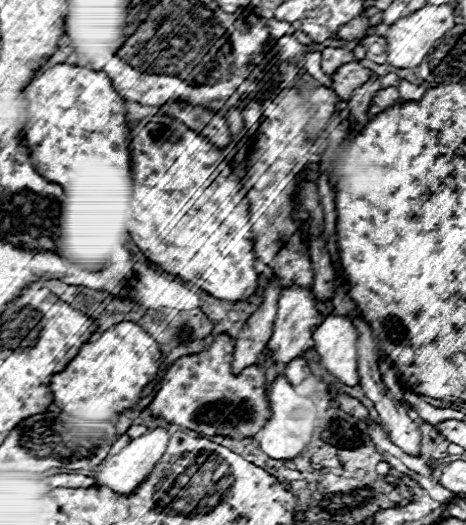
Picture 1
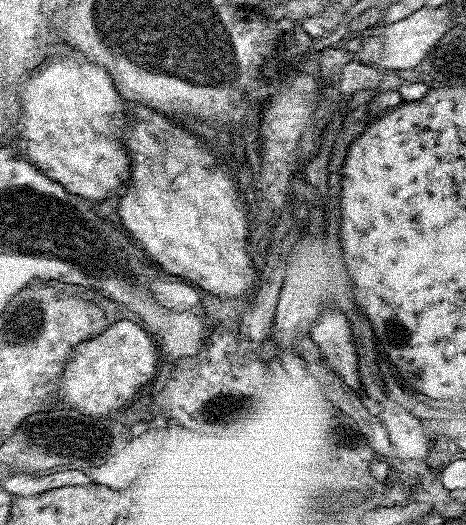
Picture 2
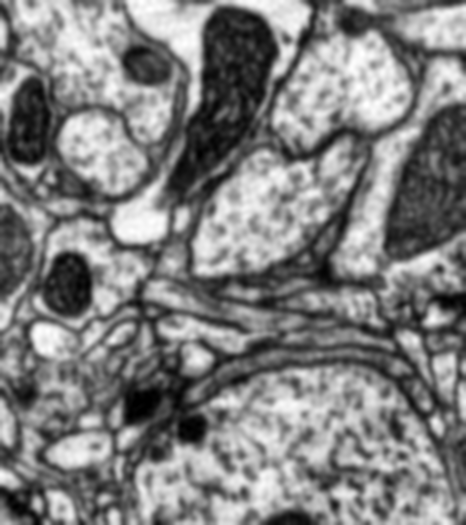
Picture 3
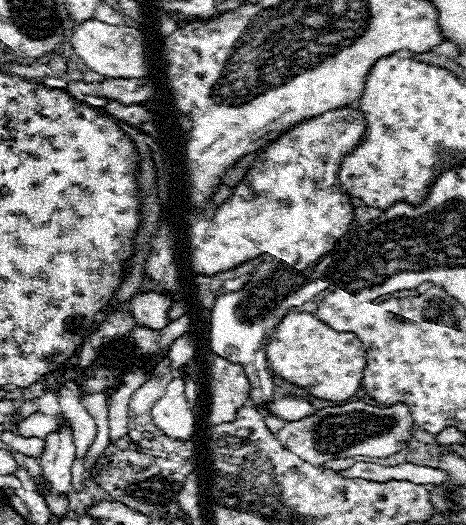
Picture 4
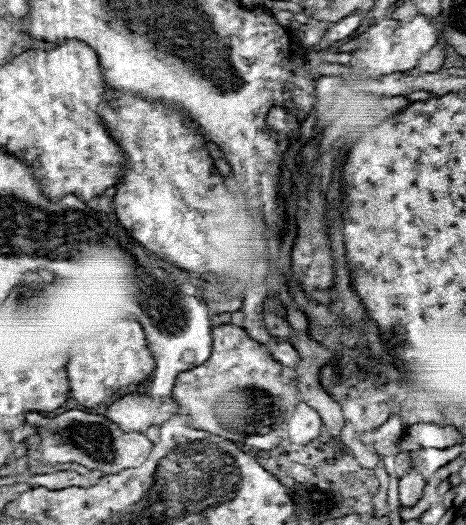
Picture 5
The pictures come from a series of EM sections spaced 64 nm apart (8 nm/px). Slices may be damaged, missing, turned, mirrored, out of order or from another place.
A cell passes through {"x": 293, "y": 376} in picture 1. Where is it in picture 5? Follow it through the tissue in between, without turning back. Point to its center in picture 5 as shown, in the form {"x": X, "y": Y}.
{"x": 283, "y": 351}

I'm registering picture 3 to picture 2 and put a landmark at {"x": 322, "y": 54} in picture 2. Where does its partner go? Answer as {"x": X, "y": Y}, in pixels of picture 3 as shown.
{"x": 465, "y": 329}

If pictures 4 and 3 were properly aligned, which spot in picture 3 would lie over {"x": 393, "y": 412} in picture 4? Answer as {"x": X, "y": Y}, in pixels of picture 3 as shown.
{"x": 42, "y": 88}

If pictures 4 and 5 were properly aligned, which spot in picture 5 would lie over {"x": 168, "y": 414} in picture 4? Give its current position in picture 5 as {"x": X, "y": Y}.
{"x": 304, "y": 426}

